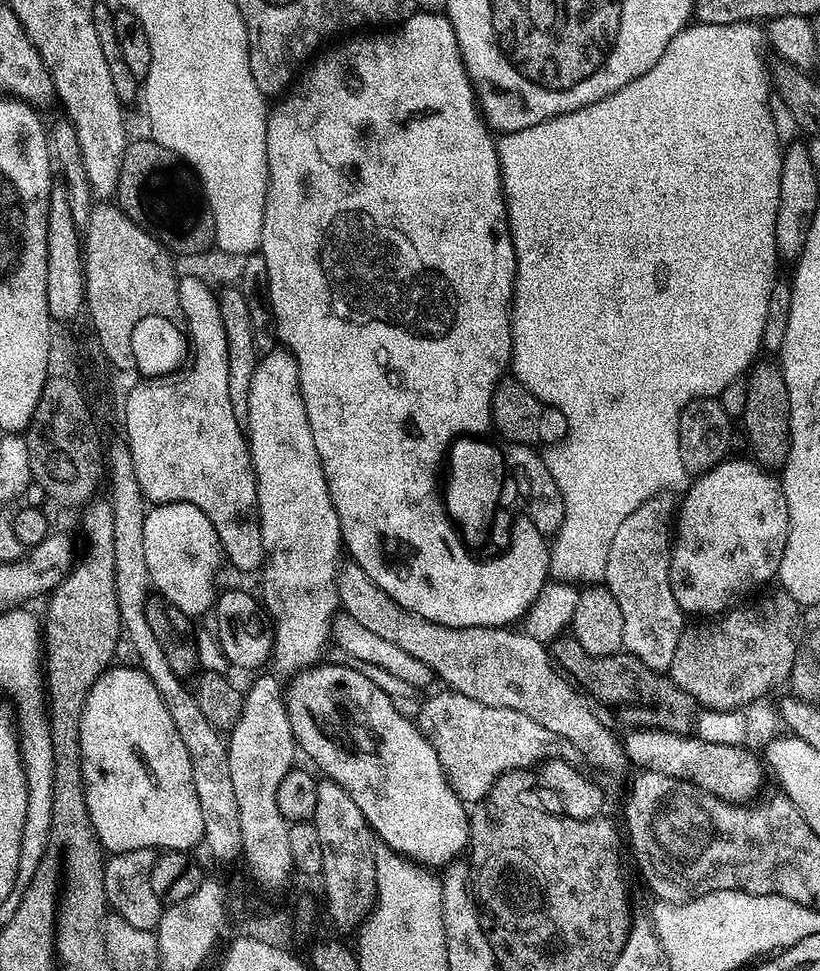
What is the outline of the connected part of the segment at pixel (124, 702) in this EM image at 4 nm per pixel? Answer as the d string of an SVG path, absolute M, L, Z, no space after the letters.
M139 666L132 668L109 667L94 682L86 698L80 723L80 773L84 776L84 793L90 822L100 840L101 849L112 854L143 852L145 850L171 850L188 852L203 841L202 806L194 794L194 774L190 774L190 754L178 738L174 722L166 711L162 694L146 678Z

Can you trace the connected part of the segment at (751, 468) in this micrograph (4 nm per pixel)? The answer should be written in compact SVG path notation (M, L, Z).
M725 458L710 471L697 475L687 485L684 501L681 499L678 504L668 577L678 606L686 614L720 614L731 609L737 603L739 592L746 591L751 584L764 584L771 576L773 579L784 557L788 541L788 503L781 481L777 477L775 480L771 471L761 468L751 459L732 459Z

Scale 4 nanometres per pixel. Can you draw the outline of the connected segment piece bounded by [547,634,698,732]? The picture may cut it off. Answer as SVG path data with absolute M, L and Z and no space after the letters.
M565 634L553 640L547 645L548 656L551 658L560 675L564 676L572 683L572 687L593 705L595 711L600 714L609 712L612 716L617 716L624 724L629 724L629 729L653 728L662 731L672 731L672 724L676 728L684 728L688 720L697 723L697 717L688 716L692 712L692 699L690 694L686 694L676 683L673 682L671 675L664 672L655 672L650 666L646 666L637 656L631 654L617 654L606 657L591 656L579 645L579 642L572 634Z

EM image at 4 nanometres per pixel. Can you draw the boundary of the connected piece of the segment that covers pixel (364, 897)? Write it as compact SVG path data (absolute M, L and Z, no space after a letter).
M324 778L317 783L316 789L318 806L314 806L311 822L322 841L322 896L326 901L326 912L336 919L338 927L356 930L372 915L372 909L376 906L377 849L372 848L374 833L362 810L358 810L354 798L350 798L342 786Z

